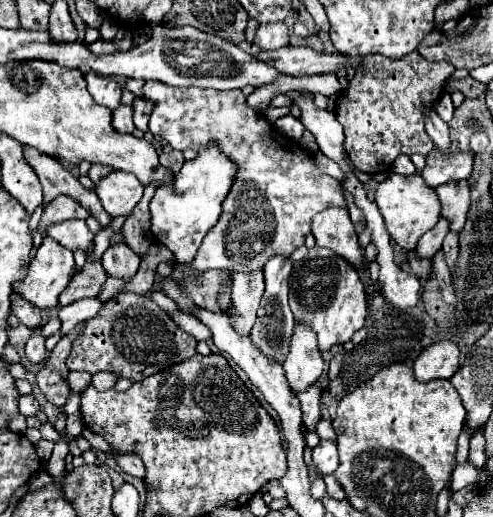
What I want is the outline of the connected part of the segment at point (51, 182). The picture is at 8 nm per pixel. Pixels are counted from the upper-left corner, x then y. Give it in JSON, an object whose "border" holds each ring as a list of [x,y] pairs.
{"border":[[[22,145],[22,147],[24,147],[26,163],[38,173],[38,179],[42,183],[43,208],[58,195],[70,195],[84,209],[88,209],[92,217],[96,217],[96,221],[102,225],[102,229],[106,229],[112,223],[112,217],[102,209],[98,195],[84,189],[68,169],[64,169],[52,157],[46,157],[46,155],[38,153],[36,149],[30,149],[28,145]]]}

